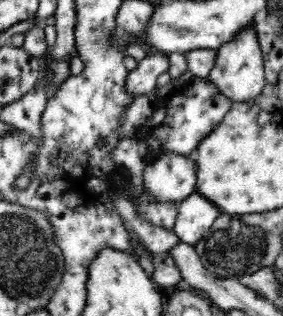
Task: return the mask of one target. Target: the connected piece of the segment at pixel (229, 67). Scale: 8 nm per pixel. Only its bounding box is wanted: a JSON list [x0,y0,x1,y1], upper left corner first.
[208,22,266,102]

